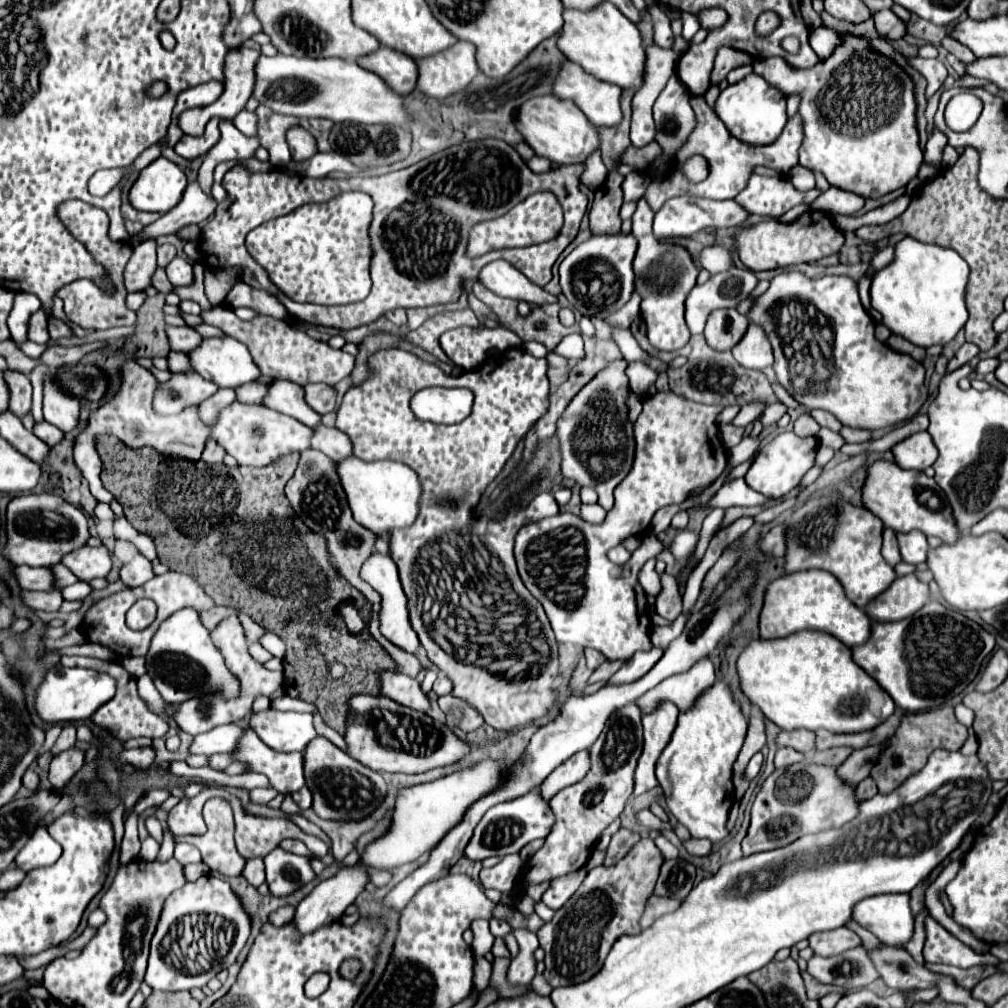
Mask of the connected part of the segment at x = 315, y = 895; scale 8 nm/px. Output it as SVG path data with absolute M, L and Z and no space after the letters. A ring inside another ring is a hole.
M342 867L332 879L324 879L320 881L314 891L298 905L296 913L294 913L294 927L300 935L306 935L306 933L314 933L316 929L320 927L326 927L330 925L332 921L336 921L338 917L342 917L344 909L348 905L354 903L354 899L364 891L364 885L368 883L368 875L366 875L366 869L358 869L358 867Z

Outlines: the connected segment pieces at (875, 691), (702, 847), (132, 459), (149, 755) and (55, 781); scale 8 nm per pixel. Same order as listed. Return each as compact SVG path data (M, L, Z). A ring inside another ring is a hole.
M802 631L774 641L752 641L738 657L738 675L740 687L752 705L758 705L766 719L788 731L828 729L832 733L860 733L878 727L896 711L892 697L852 661L852 649L828 633Z
M690 838L684 843L682 842L685 849L694 856L706 856L712 850L712 843L708 839L694 839Z
M110 435L98 437L98 453L102 459L100 477L104 487L114 493L116 501L124 507L124 517L132 527L154 539L160 563L166 563L172 571L196 577L216 605L234 607L250 615L264 629L280 635L288 647L288 655L284 657L284 691L290 697L318 705L326 725L344 735L350 715L348 701L358 693L382 695L380 673L396 671L398 665L372 635L352 635L348 631L340 613L342 605L356 603L356 609L372 609L372 603L336 571L328 555L326 539L310 531L302 519L294 515L284 495L284 485L296 471L300 455L286 455L266 469L228 469L226 465L208 465L204 461L168 459L150 447L130 449ZM308 637L314 637L318 645L308 647ZM332 661L340 661L346 667L344 677L330 679L328 665Z
M140 747L140 749L126 749L120 753L120 757L128 763L132 763L138 769L146 769L154 763L156 759L156 749L154 747Z
M72 745L70 749L58 753L52 763L50 763L50 781L56 787L64 787L72 775L82 767L80 763L84 763L84 751L78 745Z

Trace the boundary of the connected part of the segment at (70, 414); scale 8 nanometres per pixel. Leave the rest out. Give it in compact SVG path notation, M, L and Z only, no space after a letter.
M46 379L44 381L44 421L68 433L78 427L78 417L80 417L78 399L64 395L52 383L52 379Z

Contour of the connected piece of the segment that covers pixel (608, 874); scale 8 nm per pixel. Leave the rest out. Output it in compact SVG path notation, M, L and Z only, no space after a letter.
M642 839L622 861L612 867L592 869L572 899L556 911L550 923L540 929L540 947L546 951L544 979L552 987L578 985L592 979L604 965L614 941L620 935L642 931L640 917L648 897L654 893L664 857L652 839Z

